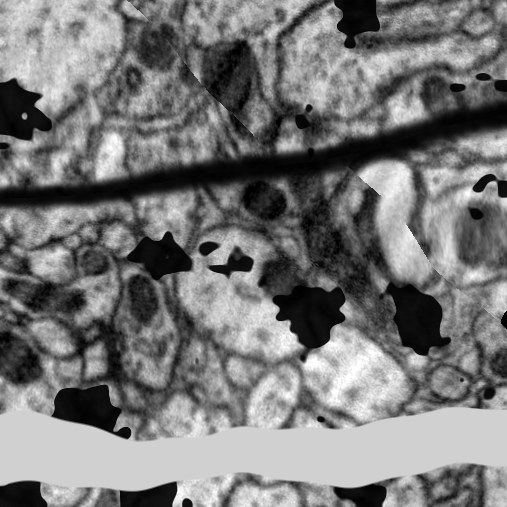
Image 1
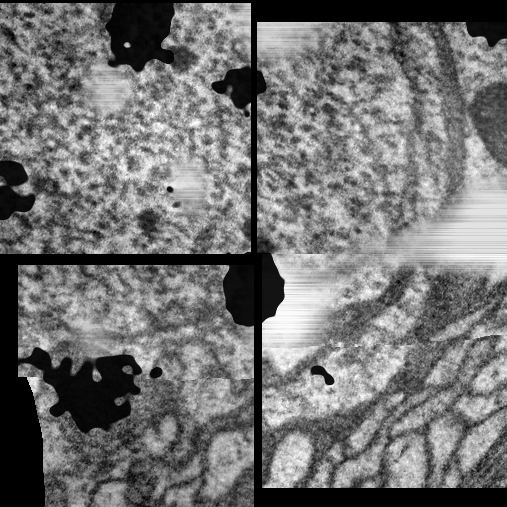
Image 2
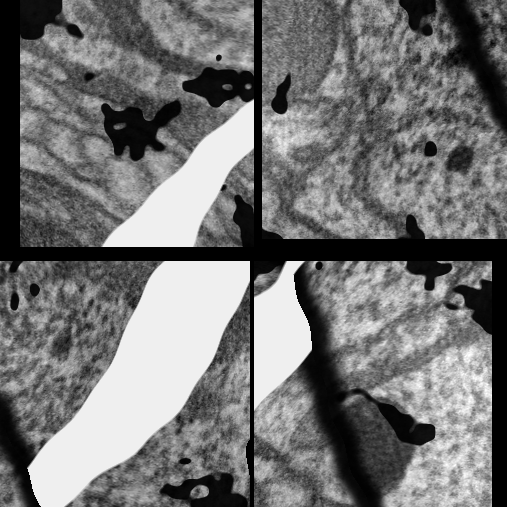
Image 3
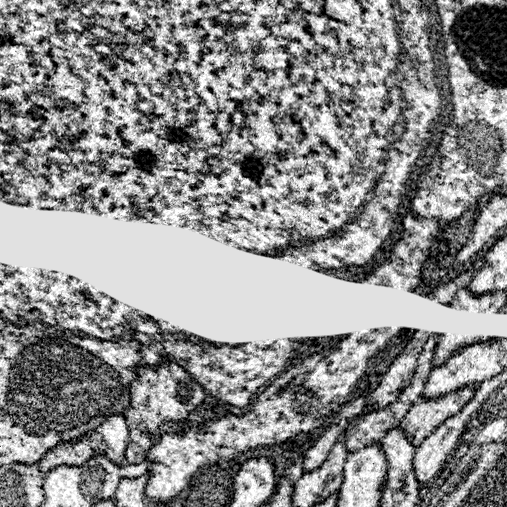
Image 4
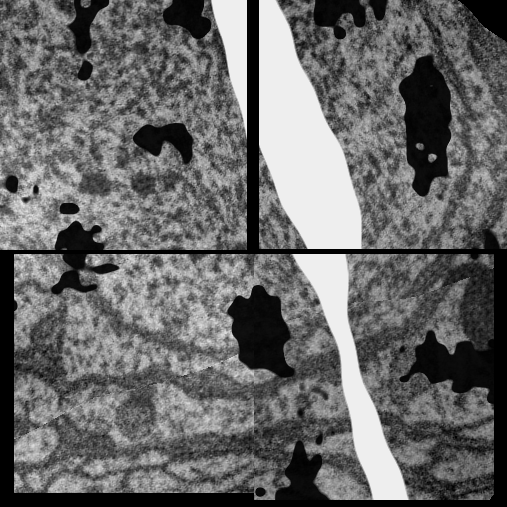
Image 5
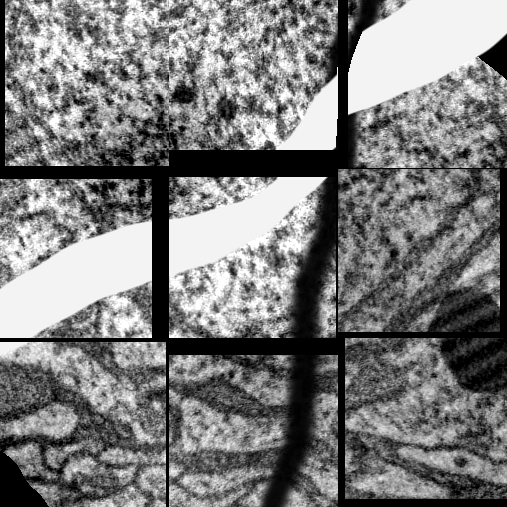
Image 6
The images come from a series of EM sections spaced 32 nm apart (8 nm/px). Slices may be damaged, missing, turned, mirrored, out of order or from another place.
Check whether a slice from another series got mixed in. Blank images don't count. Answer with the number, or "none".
1

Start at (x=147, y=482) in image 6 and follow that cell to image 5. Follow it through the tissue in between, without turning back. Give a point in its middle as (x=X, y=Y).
(x=151, y=484)

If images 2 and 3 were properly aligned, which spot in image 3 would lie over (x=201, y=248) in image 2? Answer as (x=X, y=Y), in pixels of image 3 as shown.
(x=434, y=116)

